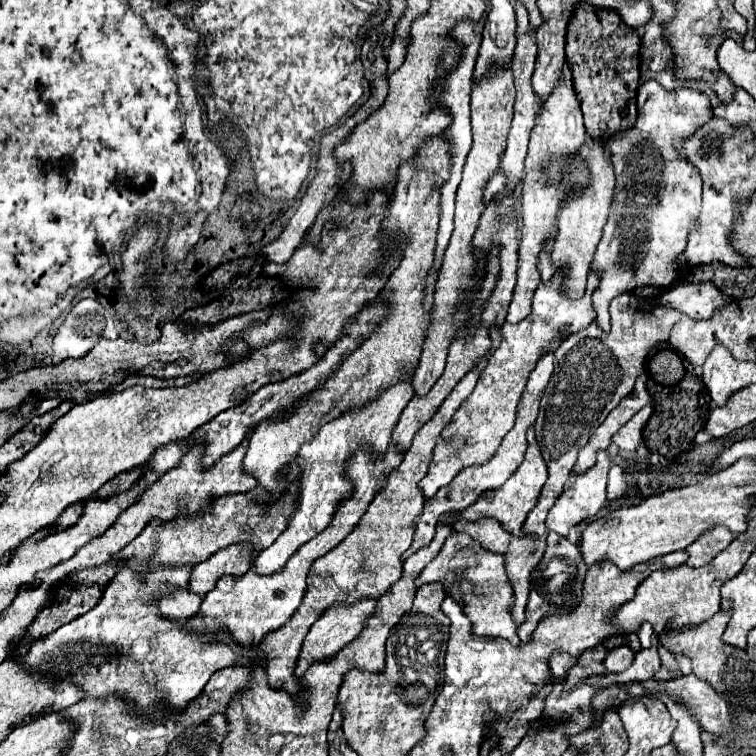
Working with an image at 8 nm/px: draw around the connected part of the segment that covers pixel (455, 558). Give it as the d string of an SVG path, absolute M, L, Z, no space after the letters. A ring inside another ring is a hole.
M453 531L445 541L439 557L423 569L415 583L417 587L427 583L441 583L445 593L451 595L461 605L463 613L471 619L473 635L491 639L501 637L515 647L521 645L515 623L511 623L511 617L507 615L507 603L511 603L511 583L507 583L507 573L503 571L503 555L491 555L489 551L483 551L473 539L467 539L467 535L457 535L457 531Z

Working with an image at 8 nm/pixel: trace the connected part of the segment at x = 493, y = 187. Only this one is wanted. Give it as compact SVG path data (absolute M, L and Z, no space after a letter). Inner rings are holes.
M499 169L499 171L491 177L491 181L487 183L487 189L485 189L485 203L489 203L489 201L493 199L493 195L495 195L497 191L501 191L501 189L505 189L505 179L503 179L503 171Z

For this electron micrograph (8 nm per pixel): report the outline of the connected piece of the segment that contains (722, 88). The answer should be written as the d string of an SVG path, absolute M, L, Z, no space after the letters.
M719 71L717 81L711 85L711 89L717 93L717 97L719 97L721 103L729 103L729 101L733 101L735 91L737 91L737 87L733 85L733 81L729 81L727 73L723 73L723 71Z

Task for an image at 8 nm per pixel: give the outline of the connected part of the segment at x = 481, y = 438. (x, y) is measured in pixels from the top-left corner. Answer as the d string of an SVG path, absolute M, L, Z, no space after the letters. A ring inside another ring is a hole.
M557 271L549 283L541 283L533 297L533 313L523 319L517 325L503 323L501 333L503 341L489 357L487 367L481 371L477 387L473 393L461 403L461 407L455 411L451 423L441 433L435 449L433 449L433 461L425 475L425 479L419 483L421 493L425 499L433 497L441 487L449 485L453 477L469 467L469 465L483 465L487 463L497 447L501 445L503 437L511 431L517 417L517 403L521 399L523 387L535 369L535 363L539 359L539 351L543 347L559 347L561 345L561 329L569 327L573 333L587 327L595 319L595 311L591 305L591 295L595 287L599 285L599 273L591 271L587 279L587 291L581 299L569 299L561 293L561 283L565 279L565 271Z

